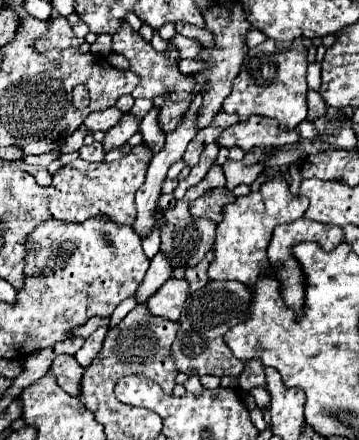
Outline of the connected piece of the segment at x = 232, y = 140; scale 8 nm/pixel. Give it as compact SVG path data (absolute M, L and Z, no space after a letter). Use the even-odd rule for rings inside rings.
M250 117L244 123L236 123L222 131L218 143L224 147L240 147L242 151L252 151L254 147L260 147L264 151L272 151L284 145L294 145L300 141L298 129L292 131L282 131L278 123L266 117Z

